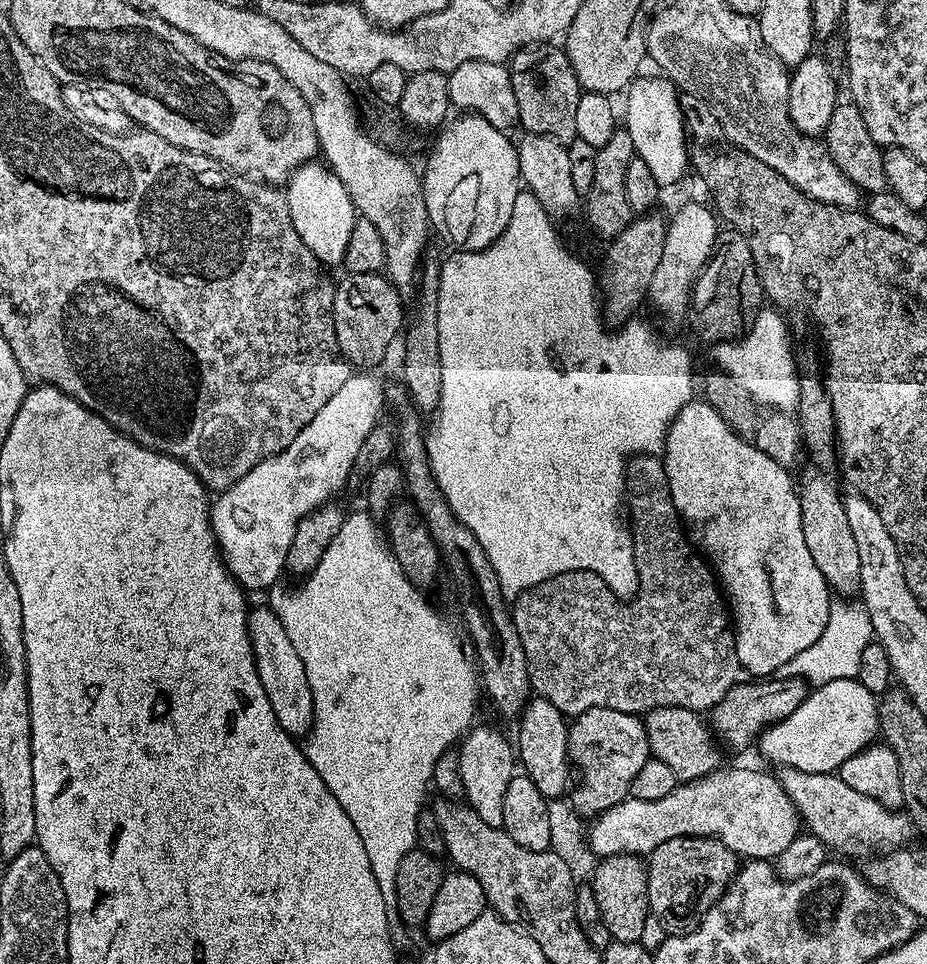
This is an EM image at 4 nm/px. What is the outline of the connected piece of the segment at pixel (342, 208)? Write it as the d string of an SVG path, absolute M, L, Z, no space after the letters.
M320 162L301 164L295 172L291 173L290 179L287 181L286 195L290 218L294 222L294 230L298 230L298 238L302 238L302 242L306 242L310 251L320 259L321 265L340 264L344 260L344 255L346 255L346 260L353 247L352 231L356 229L358 213L356 207L350 202L350 194L346 194L346 186L342 186L342 182L332 173L331 168Z

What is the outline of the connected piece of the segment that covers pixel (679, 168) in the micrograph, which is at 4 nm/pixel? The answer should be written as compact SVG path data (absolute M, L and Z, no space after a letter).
M637 78L627 89L623 127L628 129L637 157L646 162L660 186L676 184L690 168L690 144L686 139L684 116L680 110L677 89L671 80L643 80Z

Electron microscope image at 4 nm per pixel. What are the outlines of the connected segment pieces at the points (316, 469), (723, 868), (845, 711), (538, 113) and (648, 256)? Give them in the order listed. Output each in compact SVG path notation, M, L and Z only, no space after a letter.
M360 370L353 374L353 376L330 397L330 402L326 402L326 406L322 406L322 410L318 410L318 414L314 414L314 418L310 418L310 422L306 422L306 426L300 431L298 438L294 438L294 442L290 442L290 446L282 449L277 456L271 456L262 462L258 462L258 466L254 466L254 470L250 470L250 474L246 474L238 482L234 482L234 486L230 486L225 492L219 493L219 495L211 501L210 515L212 517L212 532L216 536L216 547L219 548L221 556L224 557L224 564L228 567L230 575L240 583L241 588L247 590L249 593L256 592L259 588L264 588L263 590L271 589L273 585L279 581L276 579L279 578L280 571L282 573L285 571L290 542L294 542L294 530L298 530L298 522L306 514L313 512L315 508L319 508L322 504L329 503L329 501L335 497L332 495L347 482L348 475L350 477L353 475L356 459L358 458L358 450L362 450L362 442L366 442L366 434L370 434L370 430L374 430L374 426L381 419L380 410L382 406L385 407L386 404L385 381L382 382L378 377L372 375L376 374L368 370Z
M679 836L662 842L646 860L648 869L648 907L653 917L661 916L667 931L683 934L700 923L696 903L707 910L736 876L738 857L710 836Z
M838 678L809 691L794 714L765 728L758 737L758 749L776 766L835 773L846 758L858 754L877 739L879 726L878 700L873 692L855 678Z
M552 42L529 44L513 53L507 69L518 102L519 127L528 134L553 136L565 146L577 139L574 116L582 89L563 47Z
M640 214L633 218L611 241L604 256L604 273L599 273L598 284L602 289L602 315L609 325L623 326L628 323L636 303L647 297L650 278L658 261L662 258L662 244L665 241L667 223L665 217Z

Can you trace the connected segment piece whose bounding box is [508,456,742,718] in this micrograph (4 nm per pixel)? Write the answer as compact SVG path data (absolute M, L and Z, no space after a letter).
M629 459L620 473L620 496L616 496L614 510L616 524L628 536L628 552L632 552L632 572L636 572L632 592L616 592L596 568L564 568L564 572L552 572L552 576L544 576L536 584L524 584L520 592L508 596L512 625L518 630L526 654L532 692L540 698L555 697L557 692L561 712L568 718L592 708L633 714L647 714L653 708L689 708L707 713L738 683L736 675L741 675L742 669L725 597L713 569L682 531L663 459Z

